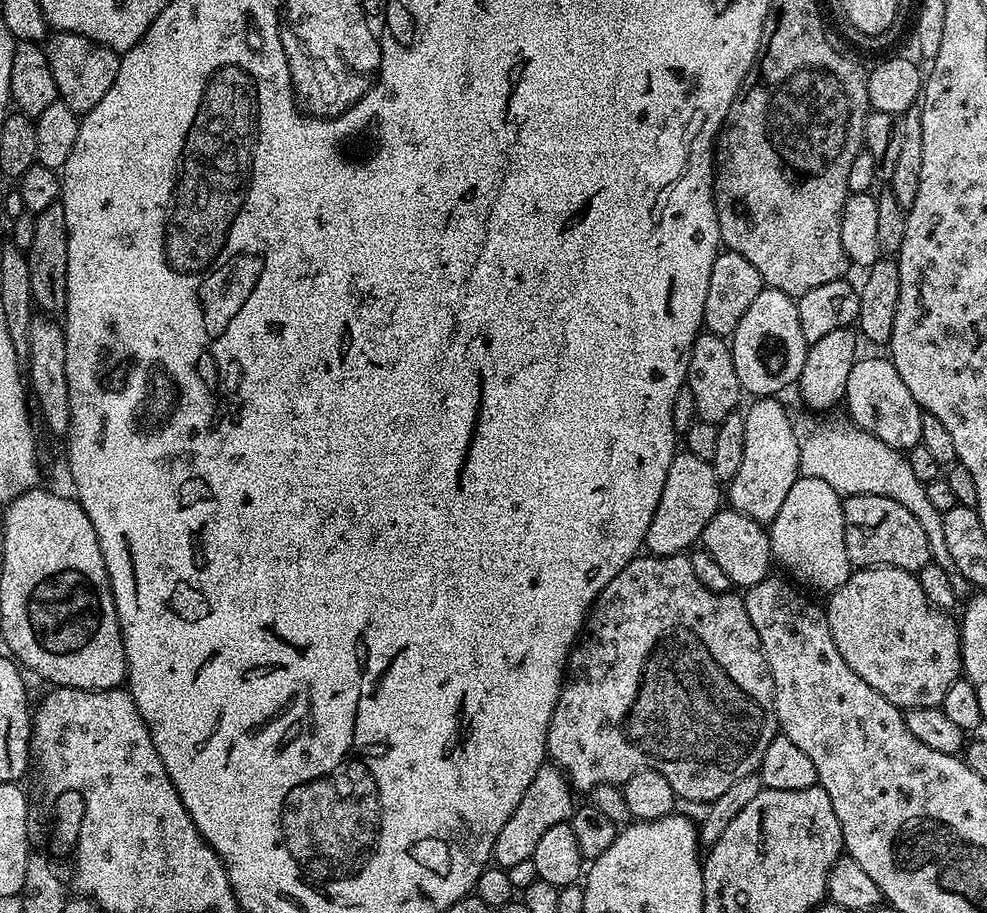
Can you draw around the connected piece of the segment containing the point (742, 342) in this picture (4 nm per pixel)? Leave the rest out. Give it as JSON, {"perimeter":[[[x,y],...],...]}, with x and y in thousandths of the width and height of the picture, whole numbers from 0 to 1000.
{"perimeter":[[[775,313],[768,326],[752,344],[752,353],[748,353],[748,361],[740,369],[744,405],[748,410],[748,418],[759,435],[786,434],[793,425],[798,425],[810,417],[813,410],[813,396],[817,396],[819,376],[813,370],[813,353],[809,353],[807,330],[803,325],[792,322],[792,318],[784,318]]]}

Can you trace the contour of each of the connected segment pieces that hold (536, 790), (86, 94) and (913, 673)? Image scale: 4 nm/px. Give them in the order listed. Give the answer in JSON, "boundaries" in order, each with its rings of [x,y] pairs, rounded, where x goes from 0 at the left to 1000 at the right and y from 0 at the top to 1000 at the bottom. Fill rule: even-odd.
{"boundaries":[[[[552,835],[545,843],[545,848],[541,848],[541,857],[537,857],[533,870],[529,870],[529,878],[525,878],[521,892],[513,896],[513,905],[505,909],[505,918],[501,918],[498,942],[502,950],[514,953],[524,944],[538,942],[549,913],[553,913],[557,905],[572,901],[580,894],[582,888],[580,872],[582,873],[582,864],[575,858],[571,842],[558,835]]],[[[54,34],[44,49],[44,55],[51,68],[51,77],[55,81],[55,94],[59,108],[79,125],[95,120],[95,116],[103,112],[107,99],[116,94],[116,85],[120,85],[122,71],[120,58],[83,37]]],[[[869,622],[855,641],[838,655],[839,685],[845,708],[849,708],[849,716],[857,721],[861,734],[865,734],[877,751],[890,756],[890,760],[913,778],[952,774],[954,765],[958,765],[958,756],[963,756],[966,747],[975,740],[973,690],[970,680],[965,680],[959,669],[944,665],[925,628],[913,622]]]]}

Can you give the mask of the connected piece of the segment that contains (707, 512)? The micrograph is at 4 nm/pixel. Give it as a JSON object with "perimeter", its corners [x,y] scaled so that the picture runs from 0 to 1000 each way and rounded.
{"perimeter":[[[696,493],[686,494],[685,501],[679,506],[675,532],[671,532],[671,545],[667,545],[667,559],[663,559],[663,567],[657,577],[651,599],[662,609],[696,606],[702,599],[700,596],[712,588],[719,567],[723,567],[723,563],[730,560],[730,556],[732,527],[723,519],[720,507],[711,502],[703,502],[703,497]]]}

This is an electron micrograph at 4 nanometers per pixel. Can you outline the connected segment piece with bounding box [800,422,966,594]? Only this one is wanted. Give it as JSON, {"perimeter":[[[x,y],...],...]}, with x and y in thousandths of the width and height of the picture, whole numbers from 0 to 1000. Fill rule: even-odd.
{"perimeter":[[[862,462],[856,464],[839,464],[831,469],[820,482],[816,481],[811,487],[811,515],[814,520],[831,524],[839,528],[851,542],[872,543],[873,541],[890,541],[894,545],[906,545],[934,575],[938,581],[938,589],[942,593],[942,607],[944,617],[954,620],[963,632],[963,642],[967,642],[969,650],[977,648],[979,636],[963,611],[963,602],[958,602],[958,588],[954,582],[954,563],[946,559],[942,545],[938,545],[938,532],[930,524],[926,524],[926,515],[922,515],[919,498],[911,491],[898,488],[886,475],[868,469]]]}

